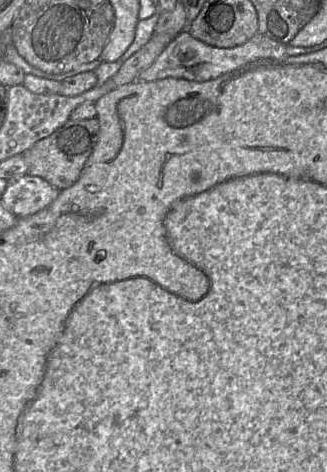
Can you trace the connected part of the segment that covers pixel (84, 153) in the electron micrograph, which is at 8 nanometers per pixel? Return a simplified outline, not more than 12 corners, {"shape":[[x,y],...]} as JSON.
{"shape":[[97,117],[68,119],[23,153],[27,174],[60,191],[98,141]]}

